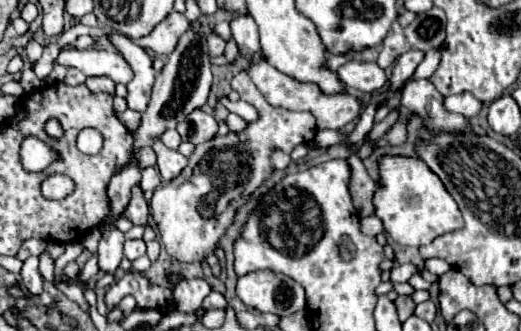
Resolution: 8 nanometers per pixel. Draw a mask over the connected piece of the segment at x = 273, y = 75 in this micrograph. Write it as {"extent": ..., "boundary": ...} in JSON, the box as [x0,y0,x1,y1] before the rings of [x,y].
{"extent":[246,60,360,130],"boundary":[[[266,60],[254,62],[246,68],[248,76],[252,78],[252,82],[258,86],[258,90],[266,96],[266,100],[272,106],[282,106],[288,110],[308,110],[314,114],[318,130],[330,128],[330,130],[342,130],[348,122],[356,120],[360,114],[360,104],[354,96],[350,94],[334,94],[334,96],[322,96],[322,92],[318,92],[318,88],[314,88],[314,84],[298,84],[294,78],[278,72],[274,66],[270,66]]]}

